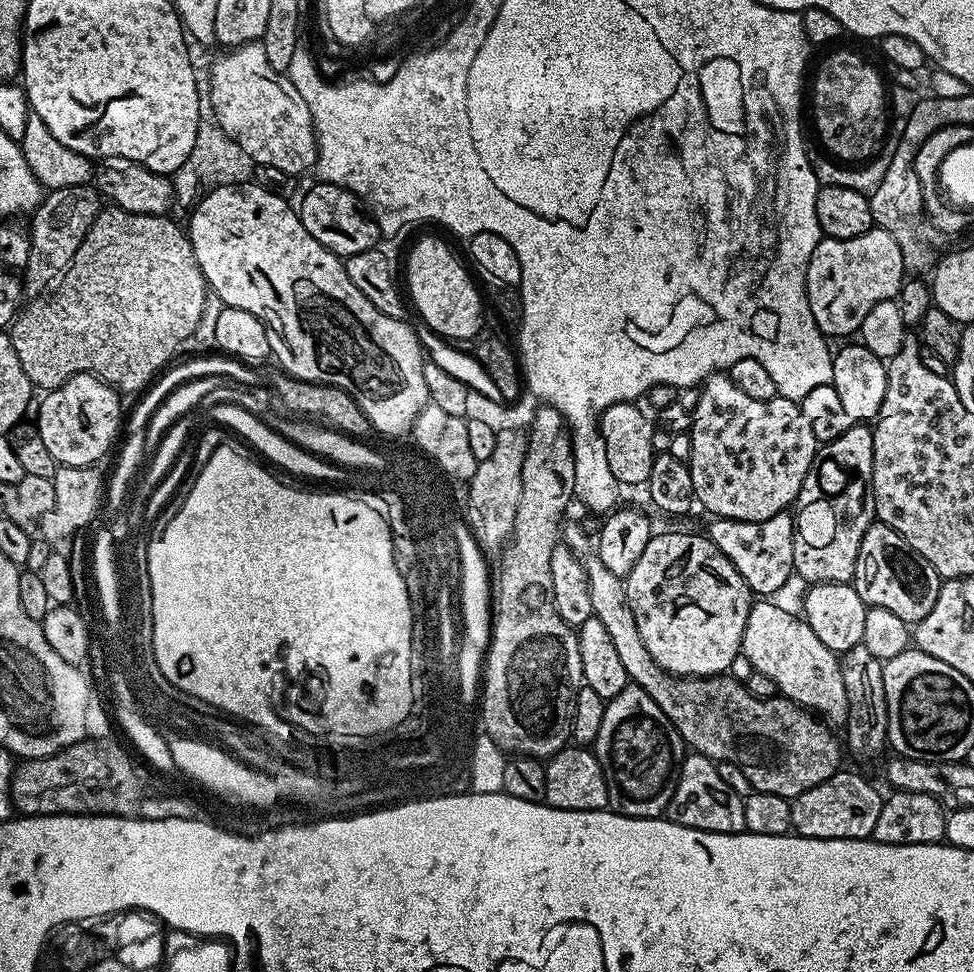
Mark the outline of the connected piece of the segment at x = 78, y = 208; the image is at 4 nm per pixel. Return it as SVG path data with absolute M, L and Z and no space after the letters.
M74 185L62 189L51 191L44 199L39 208L33 213L32 232L30 231L29 240L31 242L30 257L27 264L22 270L22 292L27 299L36 299L37 296L43 295L52 283L57 281L59 274L64 271L77 253L78 246L83 242L86 234L97 213L102 207L102 195L95 185Z

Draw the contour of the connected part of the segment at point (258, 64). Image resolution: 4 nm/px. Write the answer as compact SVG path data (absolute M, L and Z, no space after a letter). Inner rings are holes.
M253 42L233 47L229 56L211 65L212 103L211 115L225 134L250 154L255 165L277 167L288 177L296 178L299 172L315 165L318 160L316 131L312 129L312 115L298 90L281 73L270 66L263 43Z

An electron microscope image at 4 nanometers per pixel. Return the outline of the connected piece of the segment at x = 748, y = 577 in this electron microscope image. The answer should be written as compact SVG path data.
M785 510L774 514L768 520L749 522L746 520L726 520L716 518L711 521L707 535L725 558L729 560L735 573L740 575L752 592L760 598L772 598L776 591L793 575L792 529L794 516Z

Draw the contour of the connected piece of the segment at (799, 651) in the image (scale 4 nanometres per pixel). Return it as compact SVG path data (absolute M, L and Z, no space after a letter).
M776 602L753 603L746 618L740 651L743 659L748 659L748 668L765 675L775 691L794 704L809 706L839 701L844 695L844 679L840 673L841 661L836 661L839 660L837 653L818 642L807 620L799 615L791 616L786 609L772 603Z

